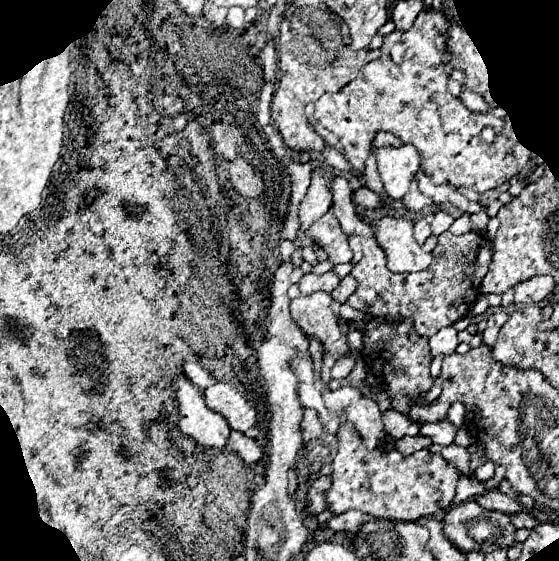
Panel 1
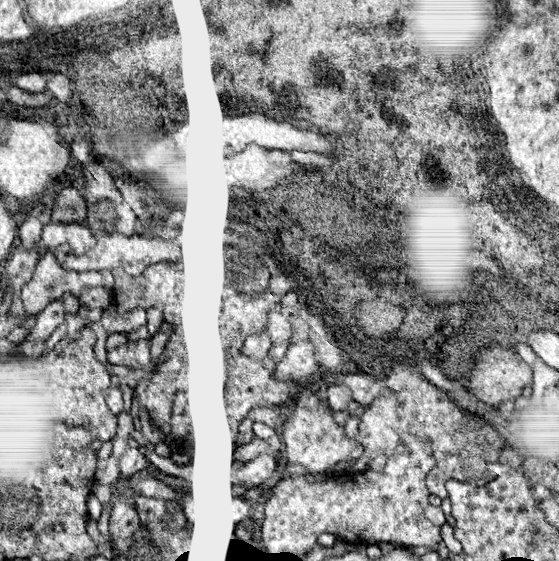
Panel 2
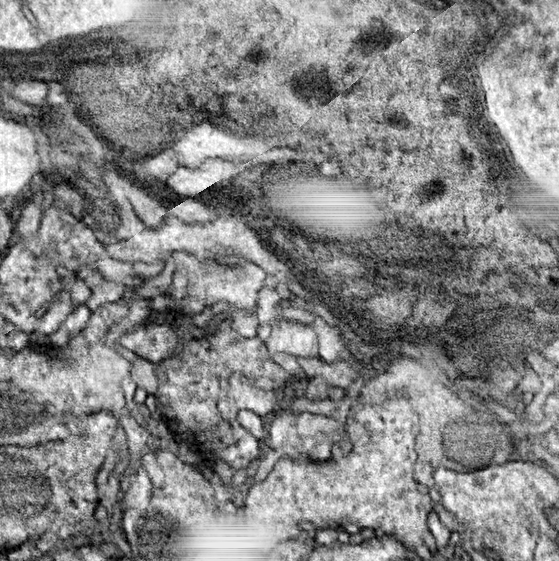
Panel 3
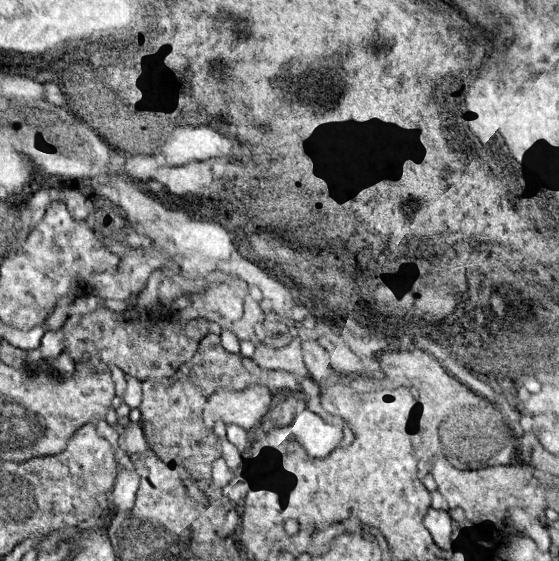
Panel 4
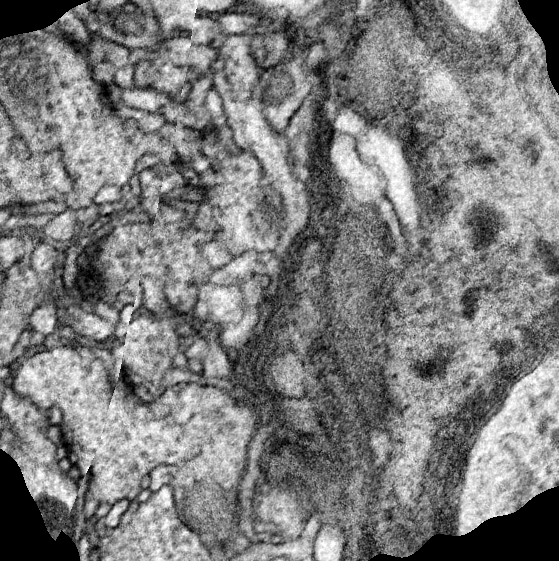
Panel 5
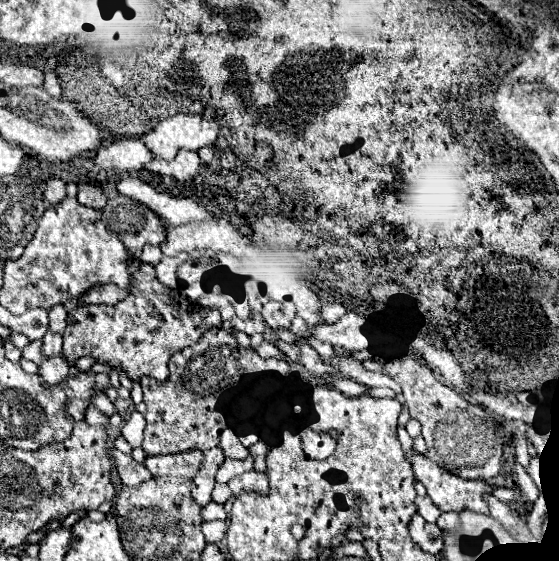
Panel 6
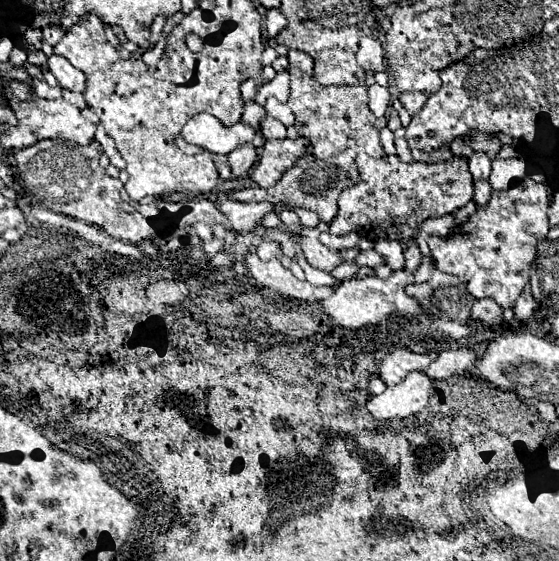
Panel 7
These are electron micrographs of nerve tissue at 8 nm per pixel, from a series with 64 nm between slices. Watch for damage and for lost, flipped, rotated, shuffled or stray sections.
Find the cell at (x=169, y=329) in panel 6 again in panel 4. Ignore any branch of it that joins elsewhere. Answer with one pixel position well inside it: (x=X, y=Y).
(x=148, y=344)

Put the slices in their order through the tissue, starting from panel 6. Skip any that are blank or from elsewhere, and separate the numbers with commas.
6, 7, 4, 1, 3, 5, 2

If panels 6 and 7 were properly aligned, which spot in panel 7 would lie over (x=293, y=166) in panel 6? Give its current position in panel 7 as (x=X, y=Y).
(x=296, y=395)

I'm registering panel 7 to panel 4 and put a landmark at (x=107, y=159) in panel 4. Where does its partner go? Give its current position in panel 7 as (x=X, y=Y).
(x=473, y=362)

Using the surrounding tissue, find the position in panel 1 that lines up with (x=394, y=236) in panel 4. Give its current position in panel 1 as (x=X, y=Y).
(x=168, y=209)

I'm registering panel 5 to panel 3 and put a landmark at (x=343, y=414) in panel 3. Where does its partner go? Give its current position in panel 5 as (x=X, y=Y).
(x=180, y=379)

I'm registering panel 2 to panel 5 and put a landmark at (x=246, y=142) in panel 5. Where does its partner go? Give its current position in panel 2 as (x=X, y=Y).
(x=139, y=266)

